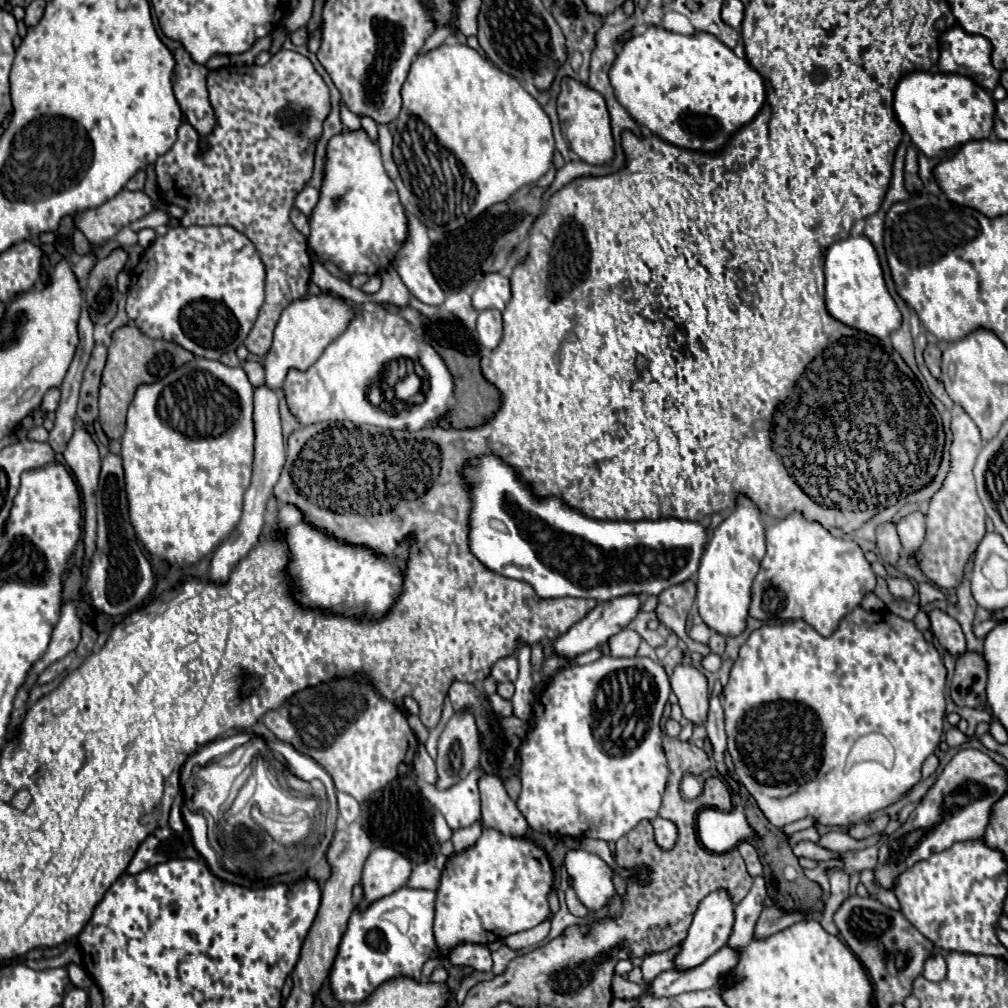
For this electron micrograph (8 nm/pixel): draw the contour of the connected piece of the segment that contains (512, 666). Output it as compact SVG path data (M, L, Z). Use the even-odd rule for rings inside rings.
M512 655L502 657L494 663L488 679L484 679L484 683L482 683L482 689L486 693L496 693L496 683L516 681L516 677L518 677L518 659Z

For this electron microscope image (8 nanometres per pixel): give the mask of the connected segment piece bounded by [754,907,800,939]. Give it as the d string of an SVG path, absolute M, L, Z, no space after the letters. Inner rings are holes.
M766 907L756 923L754 939L766 939L798 921L800 921L800 915L784 915L784 911L776 911L776 907Z

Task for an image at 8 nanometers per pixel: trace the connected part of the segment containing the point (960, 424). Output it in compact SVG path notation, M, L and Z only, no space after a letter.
M960 405L952 407L952 433L954 433L952 471L948 473L942 491L938 491L930 501L930 509L926 515L928 531L918 551L920 569L926 573L930 581L934 581L942 589L958 587L962 583L962 569L986 533L984 529L986 513L976 493L976 483L972 475L976 457L982 449L982 437L976 423L968 417L968 413Z

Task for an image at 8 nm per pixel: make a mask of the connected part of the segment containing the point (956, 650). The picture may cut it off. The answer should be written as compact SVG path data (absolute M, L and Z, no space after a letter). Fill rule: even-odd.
M932 609L930 623L932 623L932 633L942 643L942 647L946 647L954 655L960 655L966 651L964 633L962 633L956 619L950 619L950 615L940 609Z

